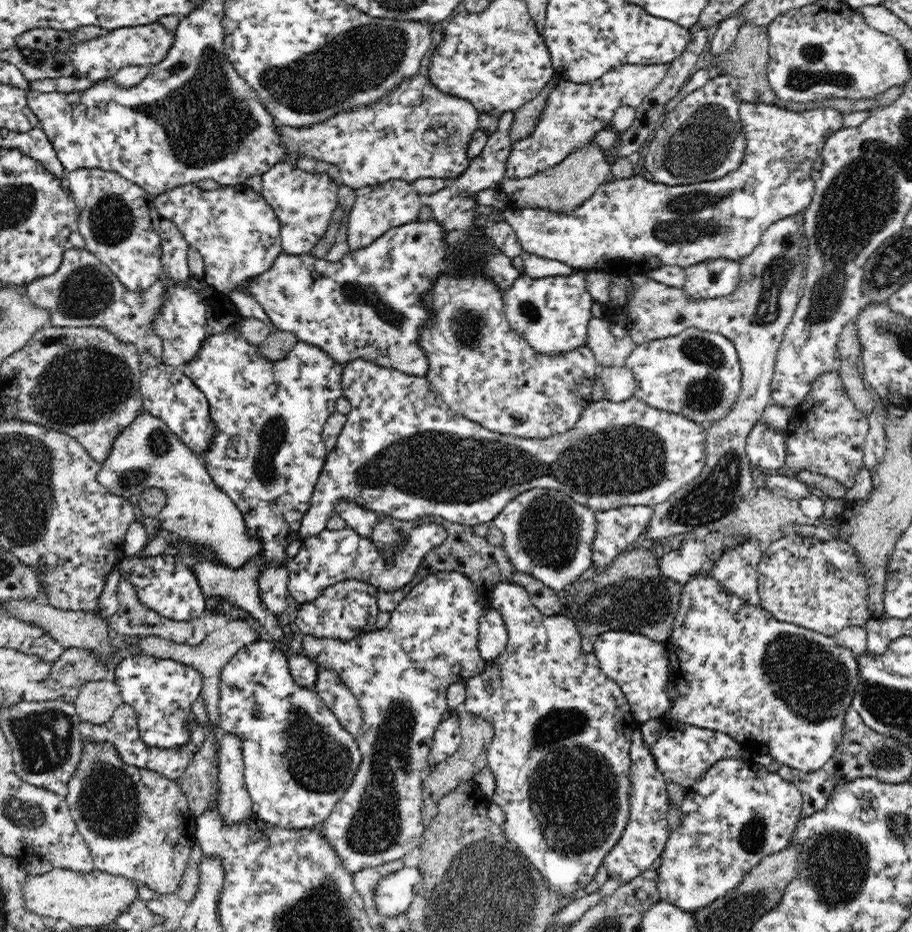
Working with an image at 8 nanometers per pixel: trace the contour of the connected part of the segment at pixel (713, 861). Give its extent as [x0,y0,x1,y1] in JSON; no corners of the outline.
[658,756,803,914]

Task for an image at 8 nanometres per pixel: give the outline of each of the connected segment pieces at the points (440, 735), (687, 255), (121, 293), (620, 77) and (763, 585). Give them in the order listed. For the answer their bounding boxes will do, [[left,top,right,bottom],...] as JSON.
[[427,713,461,766],[502,102,844,277],[26,245,175,360],[505,64,669,179],[757,533,871,637]]

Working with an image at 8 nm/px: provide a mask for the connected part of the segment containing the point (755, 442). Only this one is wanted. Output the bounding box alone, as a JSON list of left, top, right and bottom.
[745,418,787,470]

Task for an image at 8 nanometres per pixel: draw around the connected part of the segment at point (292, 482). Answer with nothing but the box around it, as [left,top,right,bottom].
[181,331,344,645]

